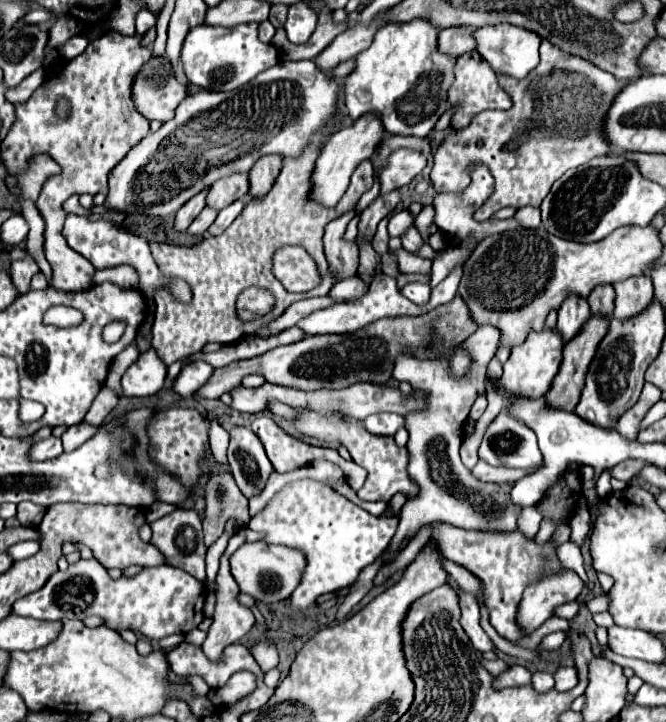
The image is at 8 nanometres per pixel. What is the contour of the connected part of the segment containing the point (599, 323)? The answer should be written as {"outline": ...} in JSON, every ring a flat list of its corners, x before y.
{"outline":[[591,315,591,319,583,325,581,333,571,339,565,349,563,349,563,363,559,367,559,373,555,375,553,383,551,383,551,391,547,391,545,399,547,403,551,403,551,407,561,407,563,411,573,411,579,403,579,395,581,395,581,389,583,389,583,379,587,375,587,367,589,367,589,359,595,357,595,351,597,351,597,345,601,343,603,335,607,333,607,319,599,317,599,315]]}

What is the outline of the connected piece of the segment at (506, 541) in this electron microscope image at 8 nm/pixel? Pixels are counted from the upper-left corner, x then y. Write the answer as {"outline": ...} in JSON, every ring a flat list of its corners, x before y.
{"outline":[[447,523,437,525,431,539,449,561,465,567,481,581,481,601,487,607,489,621,497,633,509,641,521,639,523,633,515,623,521,593,531,581,539,579,541,573,555,573,561,569,555,545,537,545,533,539,525,539,519,531,511,531,511,535,503,535,503,531,463,531]]}

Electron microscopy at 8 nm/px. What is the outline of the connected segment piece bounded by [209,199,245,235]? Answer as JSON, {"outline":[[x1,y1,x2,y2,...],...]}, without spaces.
{"outline":[[239,199,239,201,235,201,235,203,231,203,229,207,225,207,223,211,219,211,217,219,215,219,213,225,209,227,209,233,211,233,211,235,221,235,221,233,239,217,239,213,243,211,243,207,245,207,245,199]]}

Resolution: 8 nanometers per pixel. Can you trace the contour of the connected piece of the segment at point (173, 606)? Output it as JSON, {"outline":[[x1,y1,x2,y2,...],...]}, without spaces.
{"outline":[[79,559,69,565,67,571,57,571,49,581,37,591,13,605,15,615,57,621,57,619,85,619,97,615,103,619,103,625,113,631,129,629,137,631,149,641,159,641,173,633,189,633,203,621,203,603,205,587,193,575,179,567,161,565,141,569,133,577,111,579,107,569,93,559]]}

